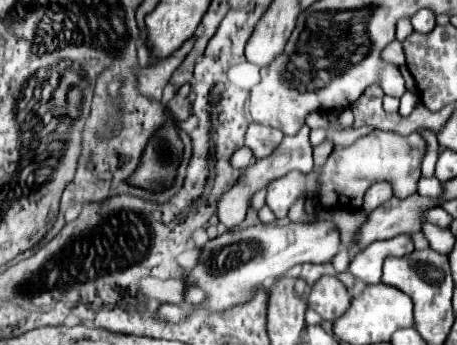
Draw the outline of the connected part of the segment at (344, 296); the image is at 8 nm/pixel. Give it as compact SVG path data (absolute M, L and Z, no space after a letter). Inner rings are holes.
M321 277L311 287L307 305L317 311L323 321L335 321L351 307L351 293L335 277Z

